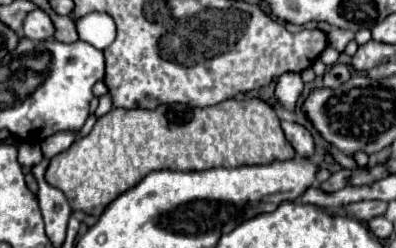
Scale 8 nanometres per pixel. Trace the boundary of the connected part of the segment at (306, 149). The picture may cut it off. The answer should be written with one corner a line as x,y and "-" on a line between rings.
280,121
280,125
282,125
286,139
292,143
292,147
296,149
298,155
304,155
304,157
314,155
314,139
306,127
292,123
292,121

